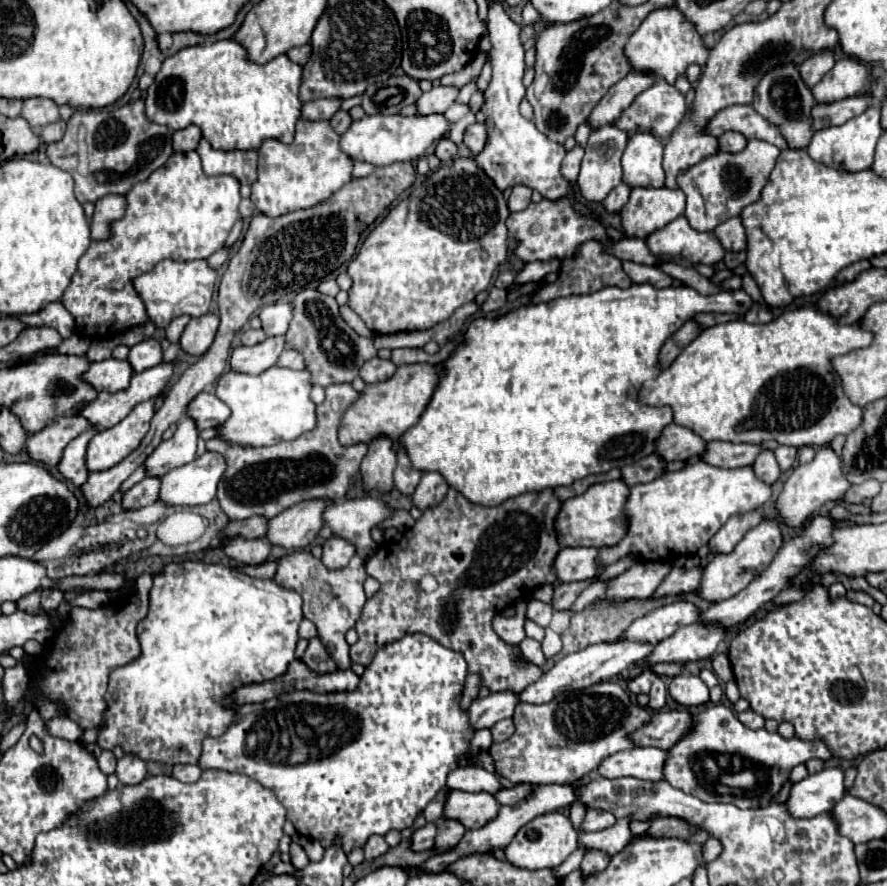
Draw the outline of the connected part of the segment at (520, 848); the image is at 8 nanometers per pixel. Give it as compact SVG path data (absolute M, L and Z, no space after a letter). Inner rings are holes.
M545 813L517 831L517 835L505 847L505 857L511 865L521 869L553 869L577 849L577 835L579 833L569 823L569 817L561 813Z

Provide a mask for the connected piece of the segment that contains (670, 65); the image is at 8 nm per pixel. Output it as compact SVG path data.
M675 7L655 9L647 15L641 27L629 37L625 45L625 57L633 71L653 73L655 77L663 77L669 85L675 85L675 79L685 73L691 63L705 65L709 49L703 43L703 37L695 33L695 27L685 21L685 17Z

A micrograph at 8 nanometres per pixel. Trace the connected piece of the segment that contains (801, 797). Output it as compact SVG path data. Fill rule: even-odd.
M829 767L793 783L785 807L795 819L817 817L821 813L829 813L843 795L843 771L839 767Z

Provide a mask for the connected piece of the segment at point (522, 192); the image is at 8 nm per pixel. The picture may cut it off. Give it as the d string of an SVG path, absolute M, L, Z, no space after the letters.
M515 185L509 197L509 211L523 211L531 203L531 189L525 185Z

